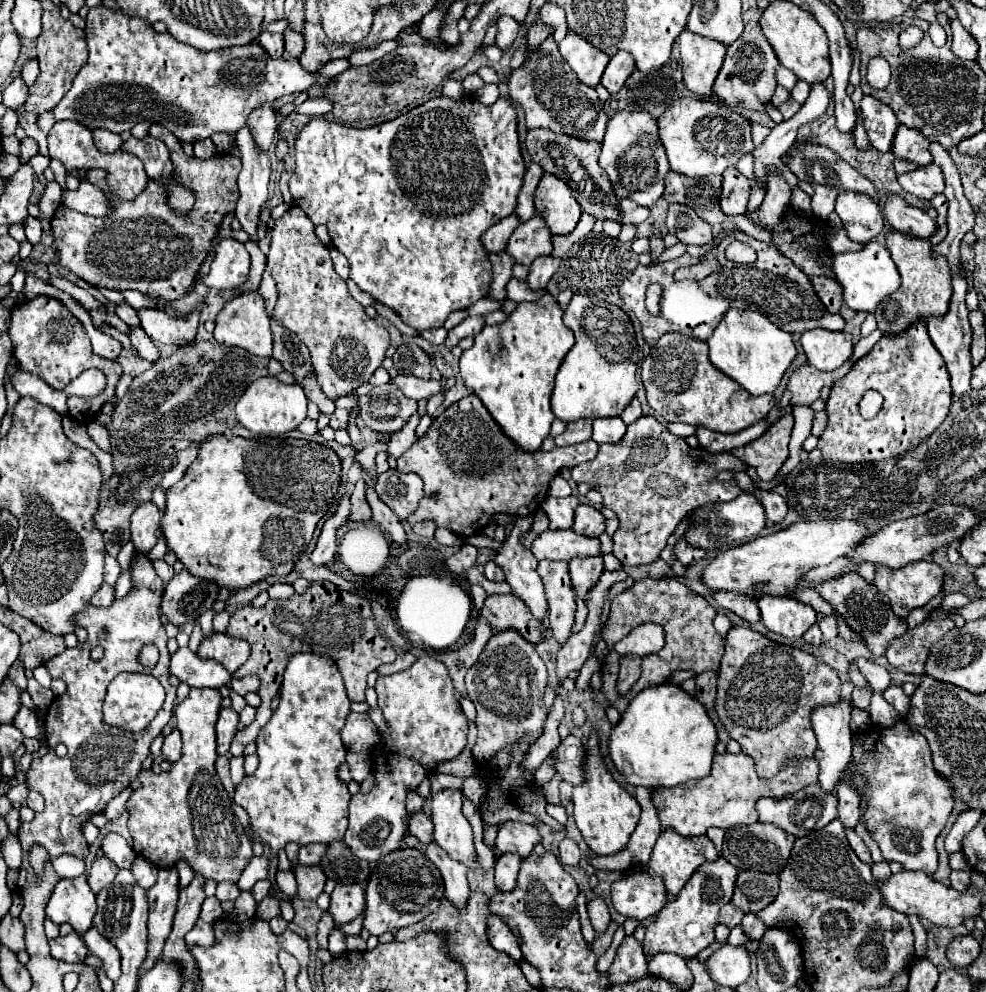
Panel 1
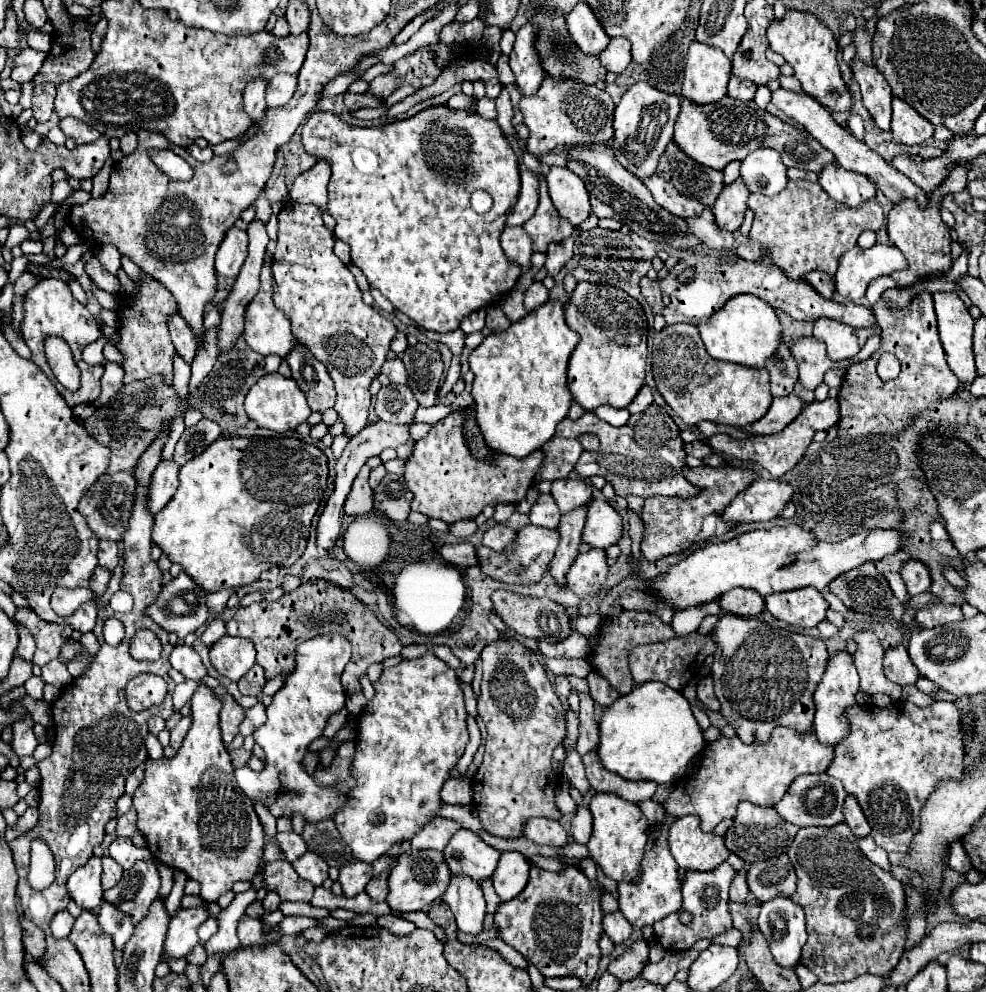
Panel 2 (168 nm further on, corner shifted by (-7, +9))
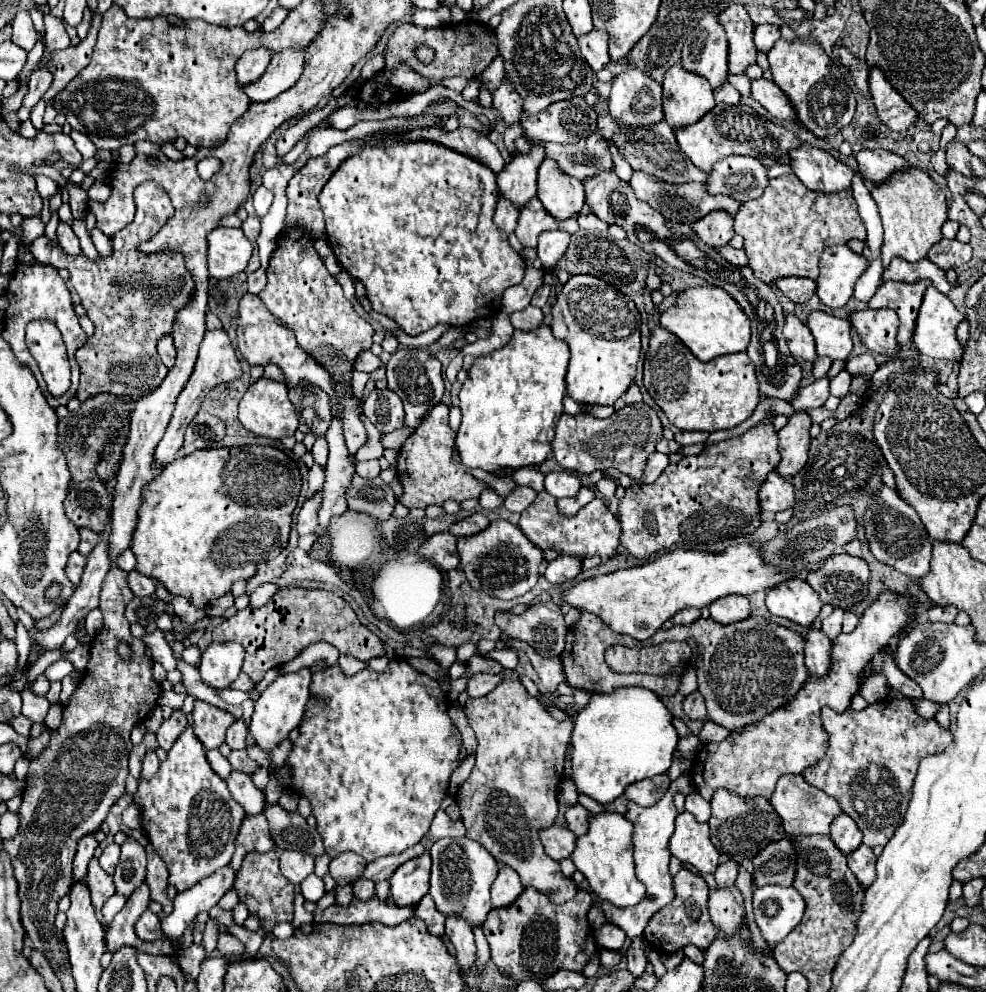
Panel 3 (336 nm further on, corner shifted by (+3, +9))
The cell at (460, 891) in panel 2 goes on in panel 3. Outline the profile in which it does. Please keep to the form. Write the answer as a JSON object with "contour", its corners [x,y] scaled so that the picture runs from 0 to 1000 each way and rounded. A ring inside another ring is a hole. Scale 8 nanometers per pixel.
{"contour":[[[454,921],[452,923],[452,944],[462,956],[462,968],[469,978],[475,978],[481,970],[483,954],[481,954],[481,942],[479,933],[469,925],[467,921]]]}

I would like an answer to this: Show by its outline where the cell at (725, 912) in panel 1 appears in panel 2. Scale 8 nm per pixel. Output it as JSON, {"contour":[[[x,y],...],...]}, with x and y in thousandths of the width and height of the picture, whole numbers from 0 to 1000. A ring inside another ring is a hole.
{"contour":[[[751,877],[746,879],[746,885],[742,887],[742,893],[740,893],[740,907],[744,909],[757,909],[759,905],[759,891],[757,891],[757,879]]]}

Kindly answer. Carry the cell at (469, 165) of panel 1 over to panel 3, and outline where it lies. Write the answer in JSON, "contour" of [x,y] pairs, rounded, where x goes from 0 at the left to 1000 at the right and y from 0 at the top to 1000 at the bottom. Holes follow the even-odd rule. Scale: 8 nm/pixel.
{"contour":[[[404,135],[381,141],[351,159],[323,200],[331,222],[331,240],[345,268],[371,288],[377,310],[402,323],[416,339],[428,337],[442,327],[475,329],[483,321],[501,321],[507,315],[509,294],[525,286],[533,270],[531,262],[515,246],[515,240],[505,236],[499,224],[505,206],[503,175],[493,165],[444,143],[412,143]]]}

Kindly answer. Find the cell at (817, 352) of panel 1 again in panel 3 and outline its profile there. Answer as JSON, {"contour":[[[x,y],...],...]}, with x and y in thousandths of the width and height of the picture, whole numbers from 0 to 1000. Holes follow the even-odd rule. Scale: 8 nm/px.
{"contour":[[[822,315],[819,331],[828,343],[830,359],[840,359],[844,363],[860,363],[864,355],[860,323],[842,319],[838,315]]]}

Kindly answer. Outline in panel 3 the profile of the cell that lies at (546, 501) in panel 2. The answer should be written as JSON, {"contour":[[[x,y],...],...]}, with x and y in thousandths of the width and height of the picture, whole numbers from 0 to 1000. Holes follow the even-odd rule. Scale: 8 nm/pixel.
{"contour":[[[550,494],[544,498],[544,504],[529,516],[525,530],[550,554],[560,552],[566,554],[568,558],[578,558],[586,563],[594,560],[621,563],[625,558],[625,552],[629,550],[629,526],[621,520],[611,502],[602,502],[600,506],[596,506],[592,512],[588,512],[584,520],[572,522],[564,514],[564,504]]]}

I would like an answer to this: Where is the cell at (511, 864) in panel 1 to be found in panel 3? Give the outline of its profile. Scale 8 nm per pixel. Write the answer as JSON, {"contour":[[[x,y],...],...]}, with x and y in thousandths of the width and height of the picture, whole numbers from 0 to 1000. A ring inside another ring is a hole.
{"contour":[[[507,871],[505,883],[499,893],[499,915],[517,913],[529,897],[531,897],[531,893],[525,885],[525,879],[517,877],[517,873],[513,873],[513,871]]]}

